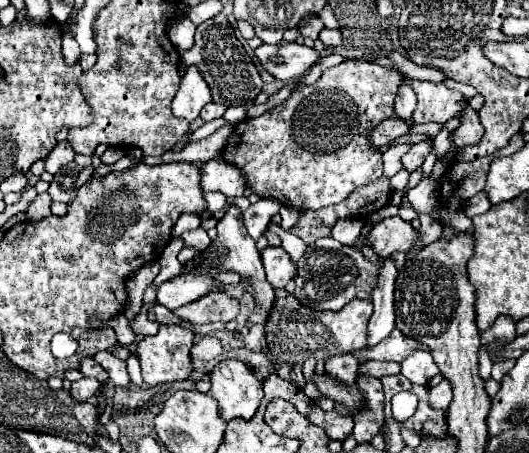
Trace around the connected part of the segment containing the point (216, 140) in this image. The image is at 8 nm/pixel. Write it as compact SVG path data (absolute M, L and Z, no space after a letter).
M225 124L213 136L209 136L205 140L199 140L199 142L185 144L183 150L177 152L177 154L175 152L165 152L160 156L143 156L142 162L150 166L167 164L167 162L193 162L193 164L207 162L225 148L227 138L231 136L231 132L233 132L233 126Z

